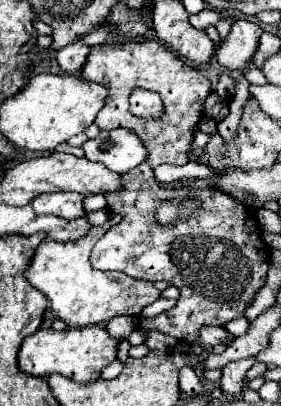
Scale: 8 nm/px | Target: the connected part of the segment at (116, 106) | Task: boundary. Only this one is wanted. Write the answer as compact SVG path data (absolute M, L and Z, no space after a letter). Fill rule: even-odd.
M143 41L143 43L115 43L115 45L91 47L81 77L101 83L111 91L115 91L114 95L108 96L103 111L95 119L95 125L99 129L125 127L137 133L139 139L143 139L143 143L149 149L147 163L151 167L157 167L161 163L185 165L189 161L193 131L197 129L197 123L203 117L205 109L203 103L211 93L211 83L201 71L183 63L179 57L175 57L175 53L171 53L157 41ZM137 87L161 95L163 115L159 119L143 119L131 115L128 99L133 89Z

